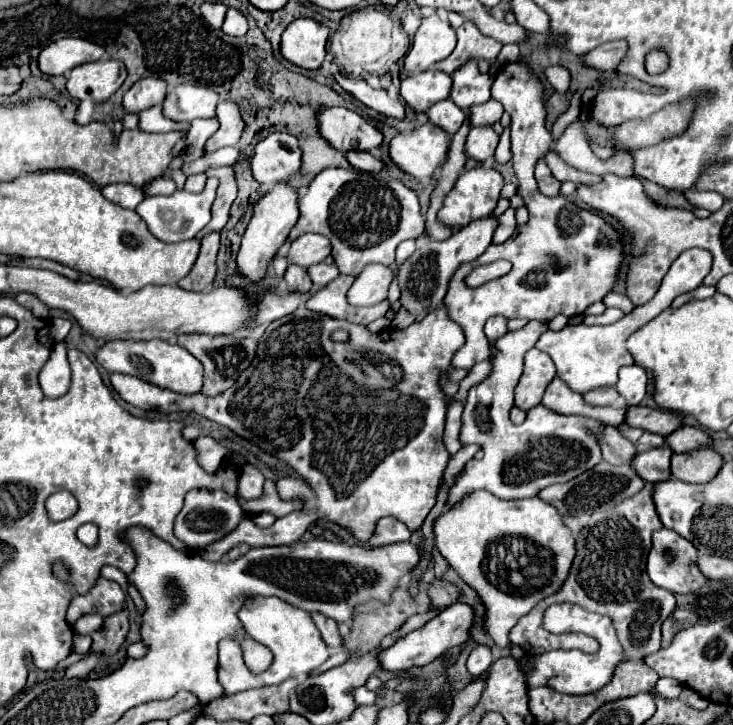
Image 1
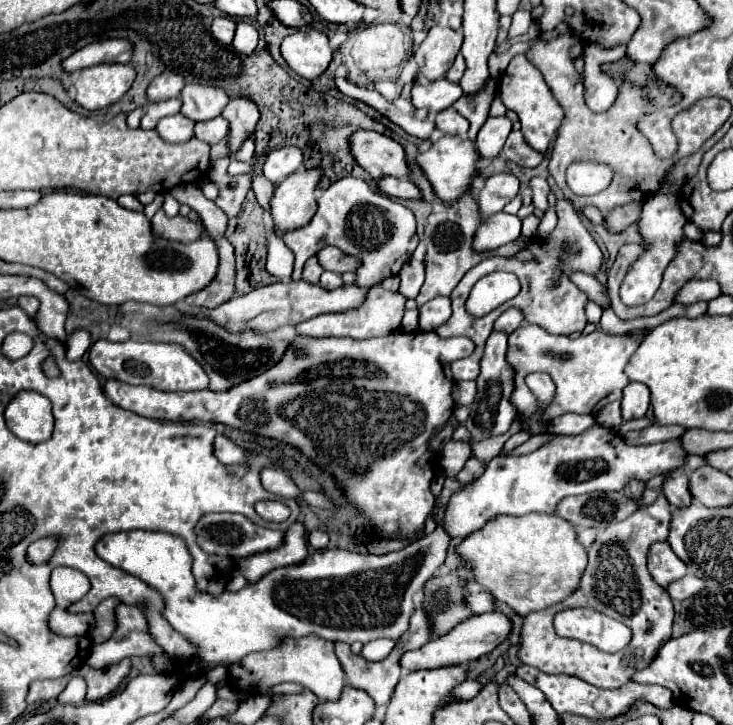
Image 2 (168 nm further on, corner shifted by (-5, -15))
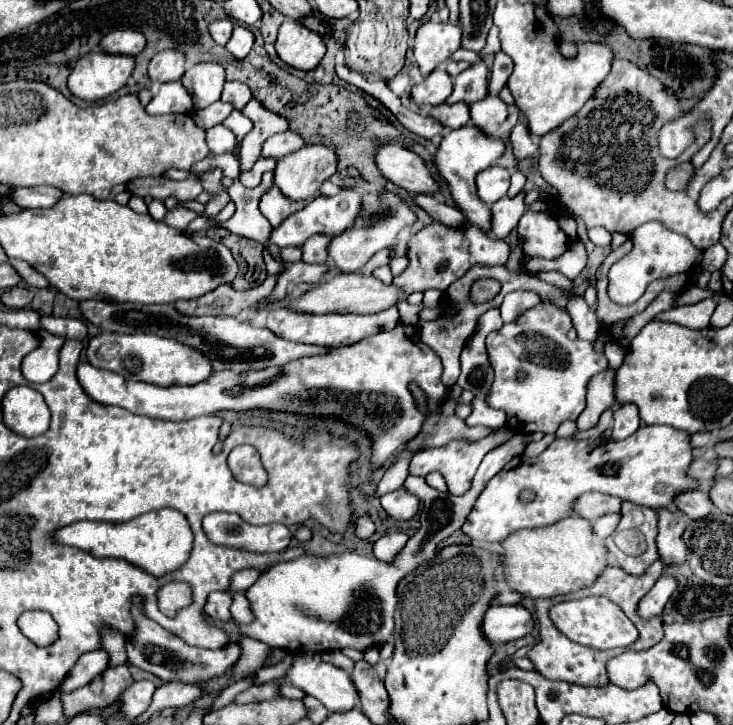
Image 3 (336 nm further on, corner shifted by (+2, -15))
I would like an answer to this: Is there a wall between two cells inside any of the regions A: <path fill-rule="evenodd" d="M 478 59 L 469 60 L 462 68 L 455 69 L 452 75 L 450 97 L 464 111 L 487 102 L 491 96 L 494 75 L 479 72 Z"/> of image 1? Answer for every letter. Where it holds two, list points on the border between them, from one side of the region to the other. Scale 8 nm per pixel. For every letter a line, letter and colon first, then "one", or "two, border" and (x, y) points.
A: one

